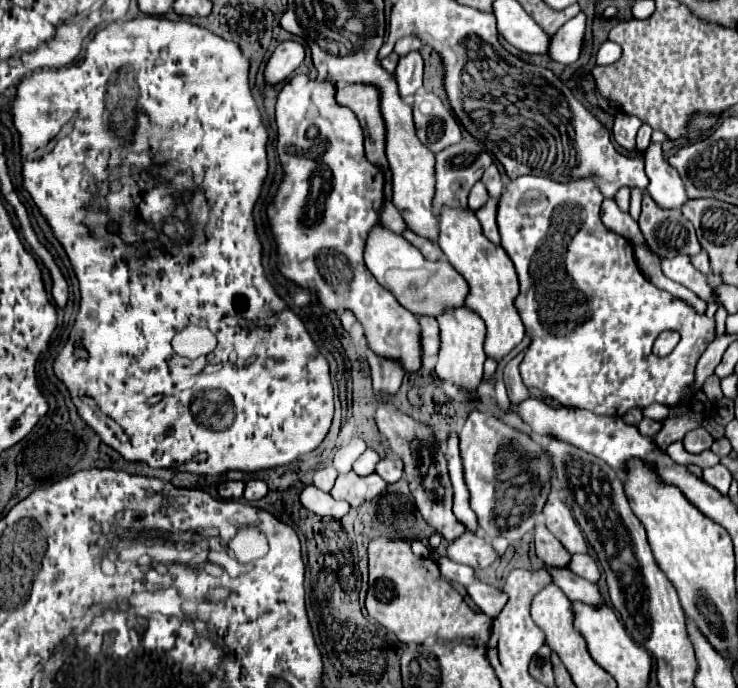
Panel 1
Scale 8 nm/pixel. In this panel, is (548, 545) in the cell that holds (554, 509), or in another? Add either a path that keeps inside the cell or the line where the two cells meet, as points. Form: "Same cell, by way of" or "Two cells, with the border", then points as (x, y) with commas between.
Two cells, with the border (541, 520), (545, 522), (548, 531), (571, 554)

